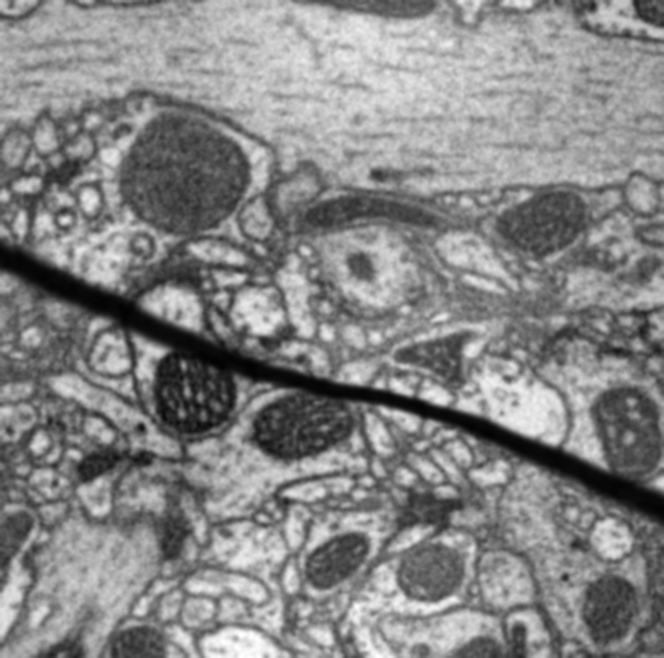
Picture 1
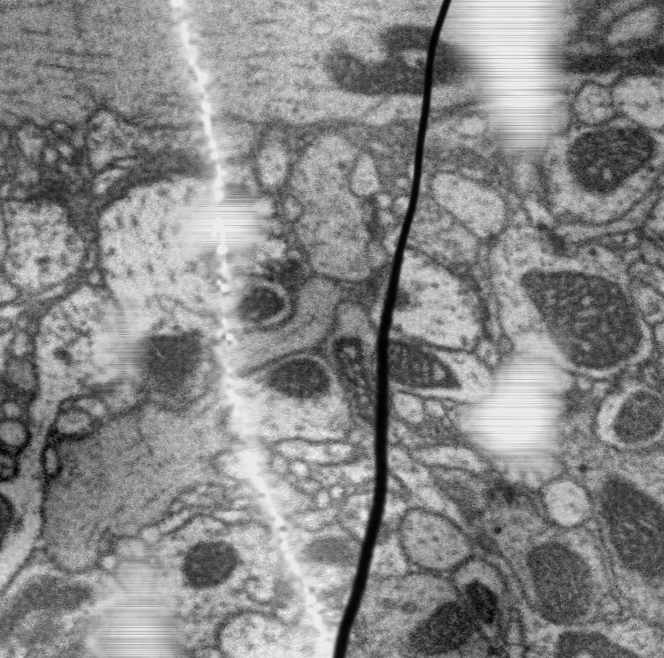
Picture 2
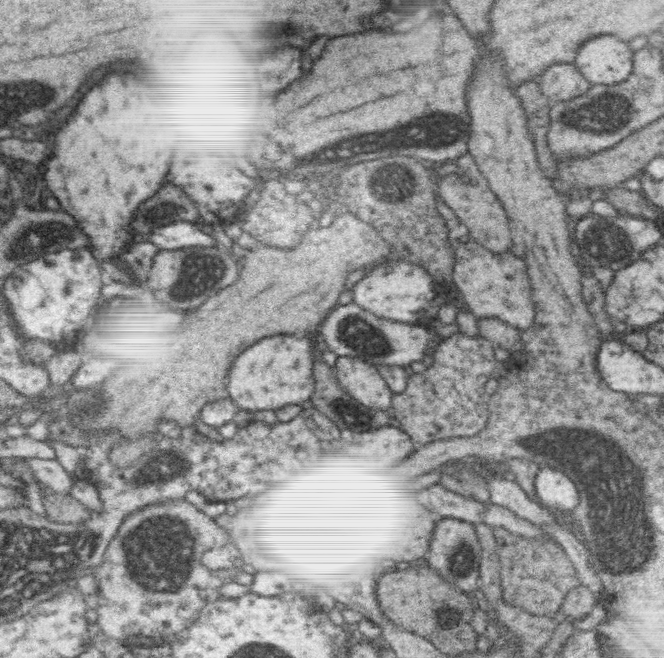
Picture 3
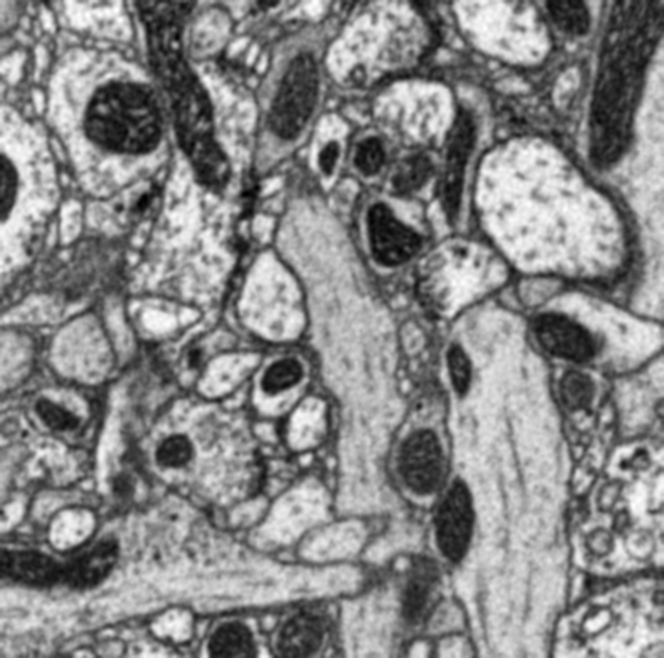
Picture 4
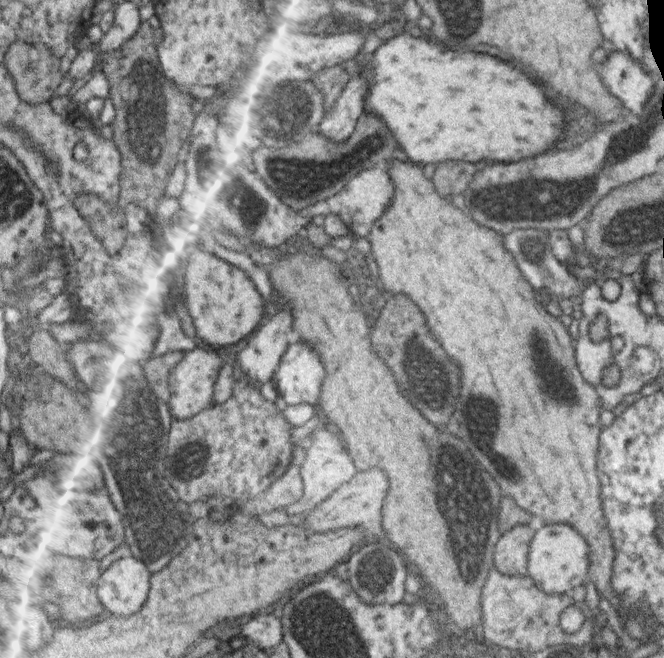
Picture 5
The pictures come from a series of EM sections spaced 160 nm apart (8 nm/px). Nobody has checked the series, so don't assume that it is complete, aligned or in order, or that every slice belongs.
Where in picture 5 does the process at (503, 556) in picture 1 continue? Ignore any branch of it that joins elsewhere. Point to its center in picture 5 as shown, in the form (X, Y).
(51, 417)

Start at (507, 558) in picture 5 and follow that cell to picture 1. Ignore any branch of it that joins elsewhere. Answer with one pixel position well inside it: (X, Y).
(641, 195)

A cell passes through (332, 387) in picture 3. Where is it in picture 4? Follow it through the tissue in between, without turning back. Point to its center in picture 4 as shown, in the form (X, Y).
(191, 358)

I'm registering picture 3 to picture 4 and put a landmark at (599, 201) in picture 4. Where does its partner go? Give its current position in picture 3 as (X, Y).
(92, 85)

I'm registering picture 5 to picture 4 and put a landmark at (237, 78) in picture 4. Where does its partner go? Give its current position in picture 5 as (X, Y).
(85, 116)

